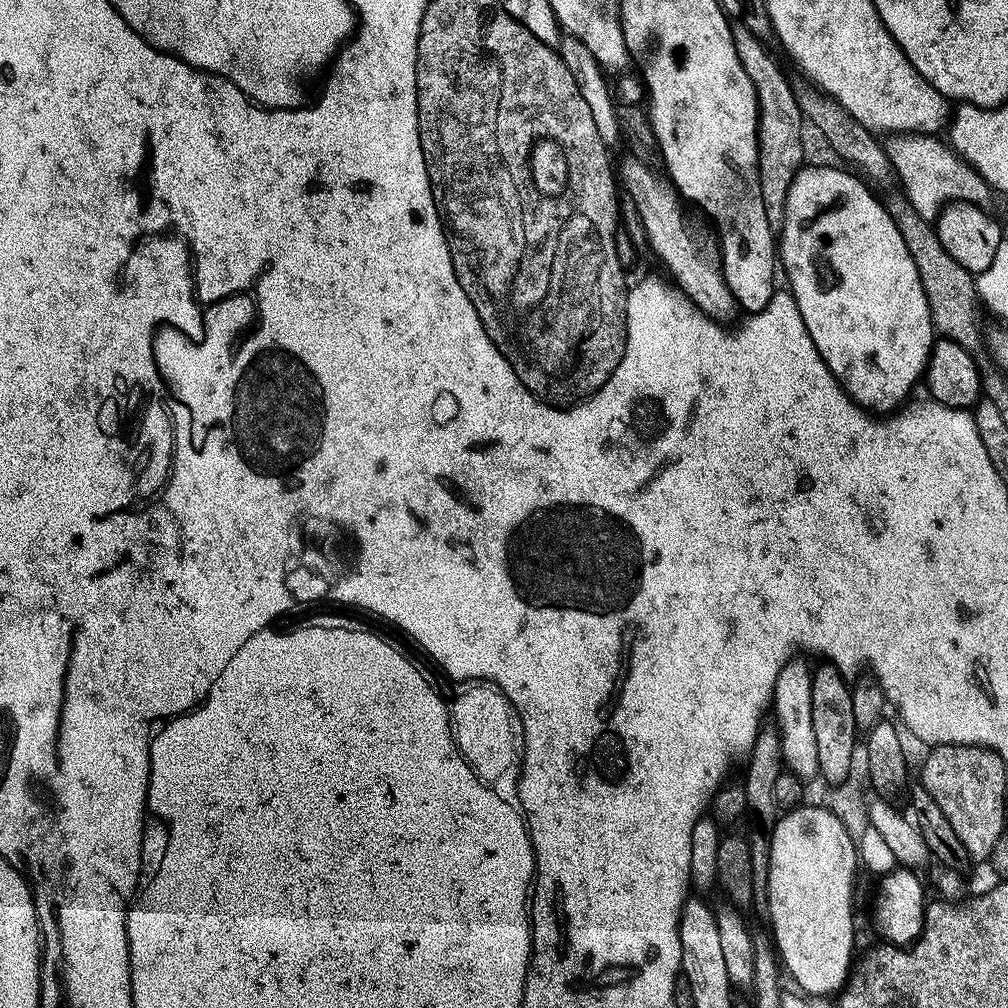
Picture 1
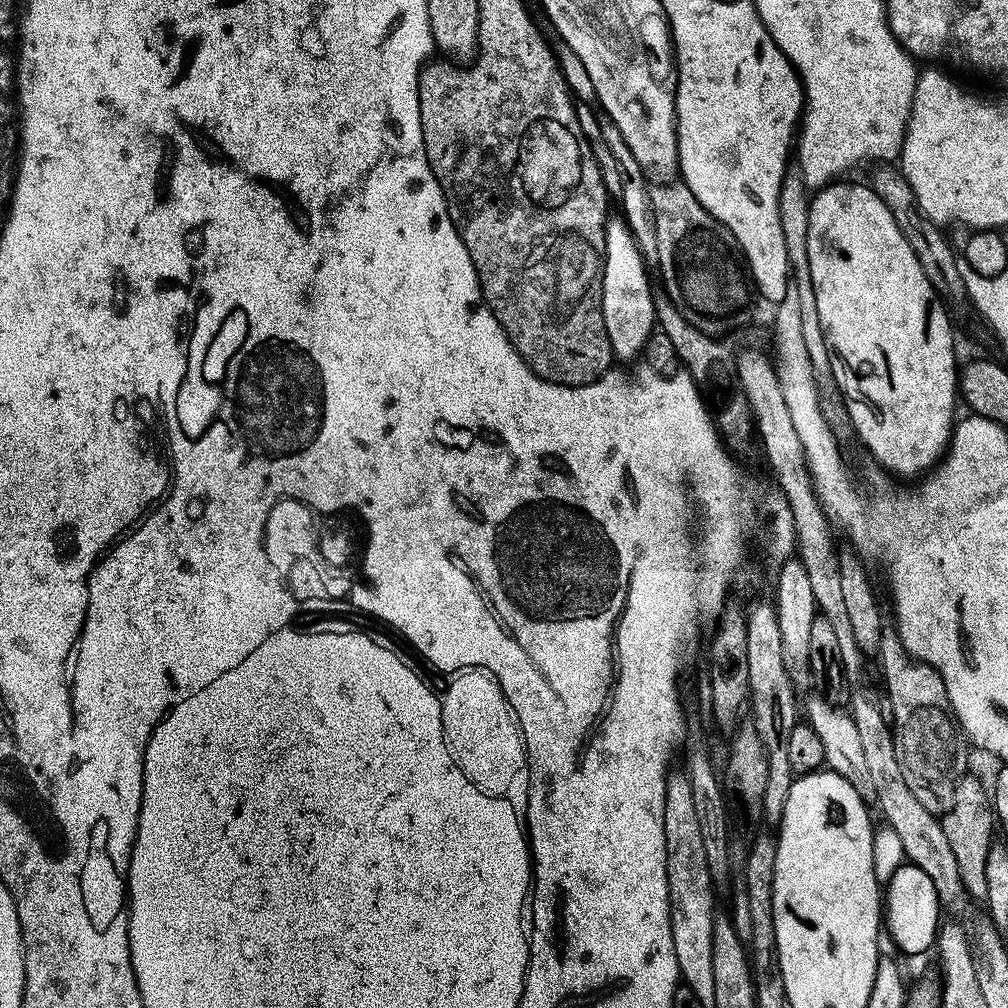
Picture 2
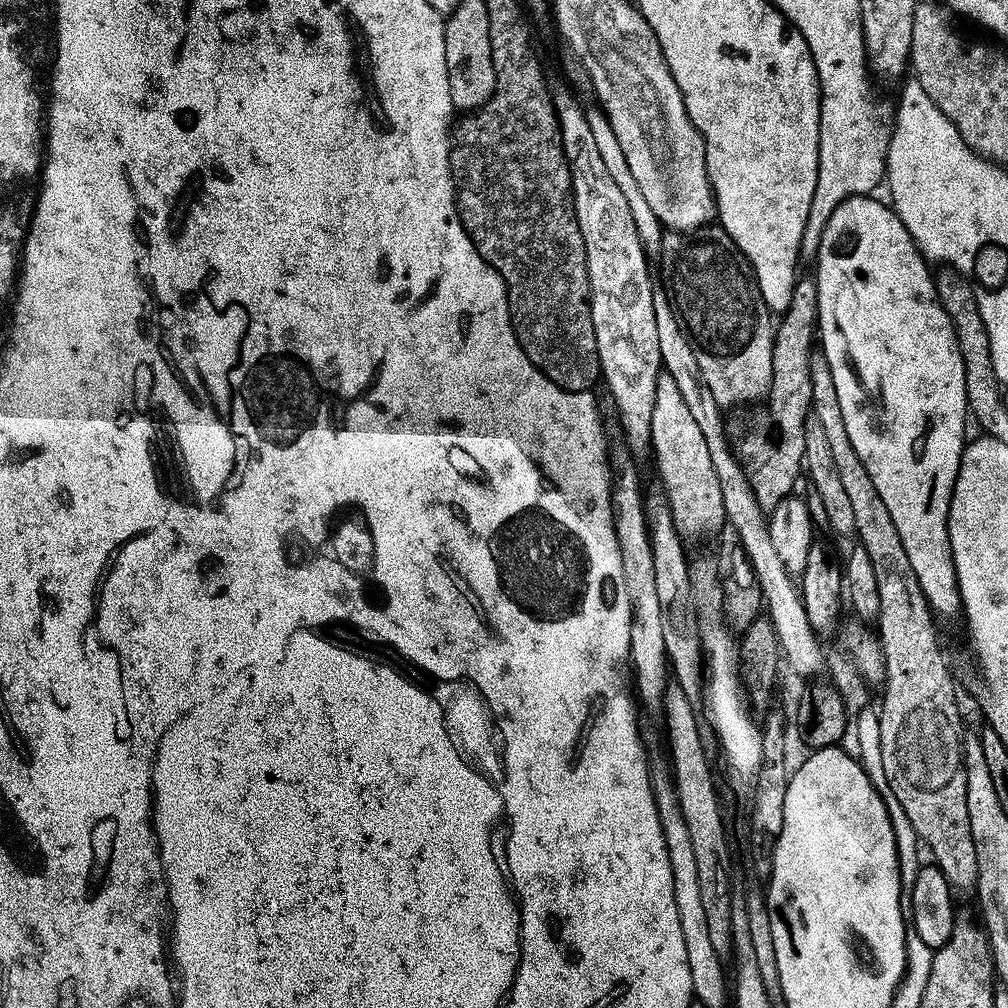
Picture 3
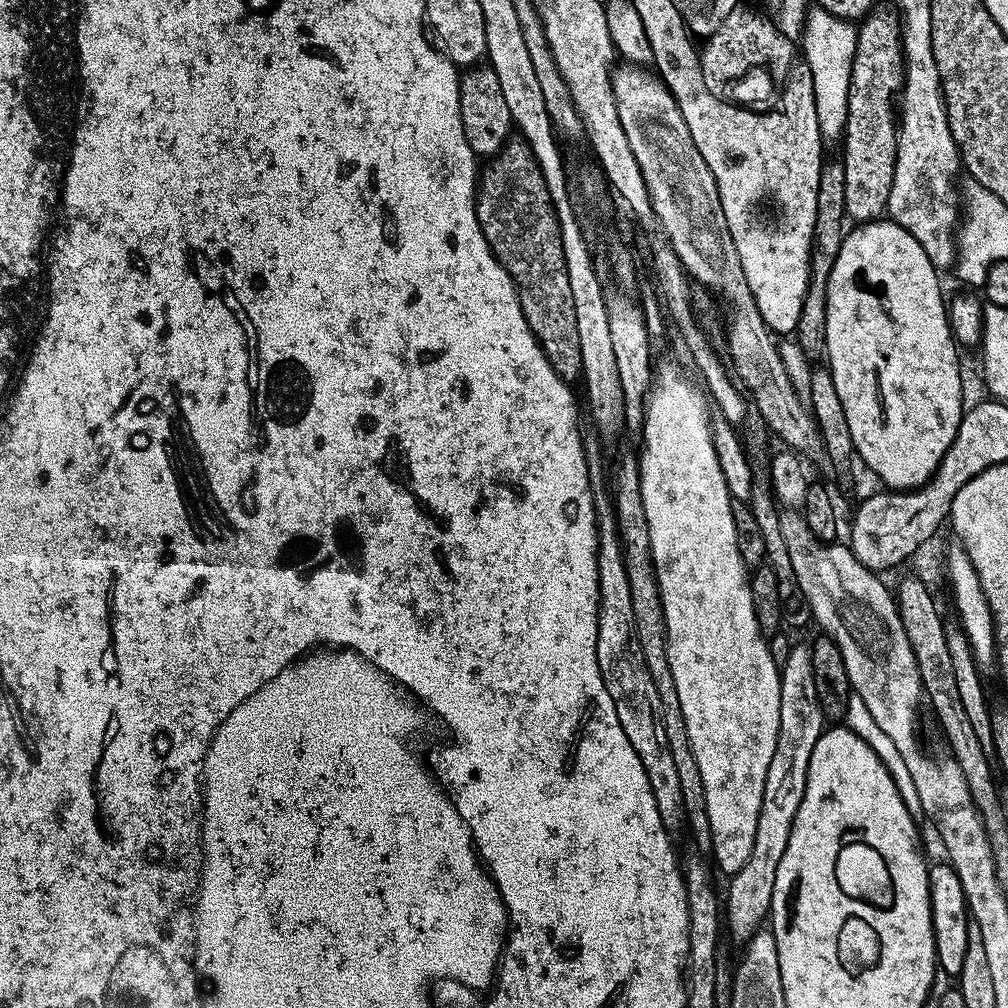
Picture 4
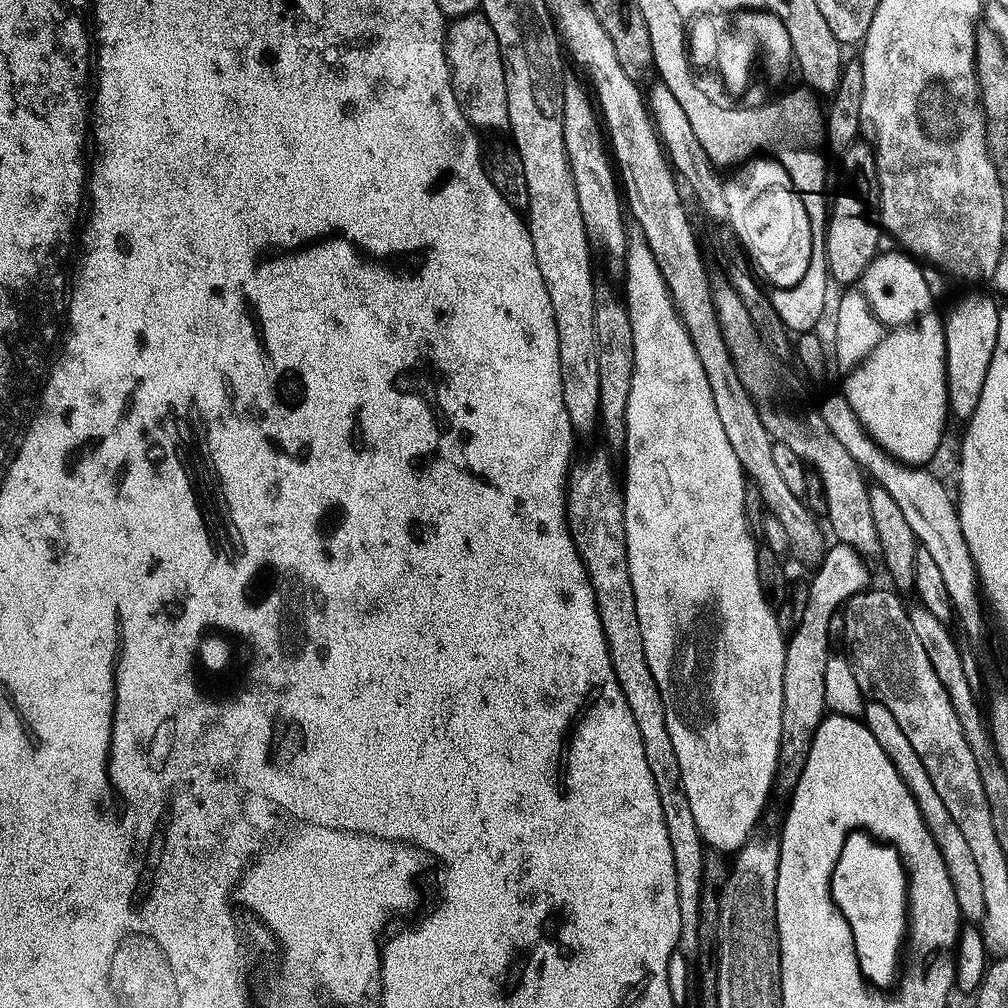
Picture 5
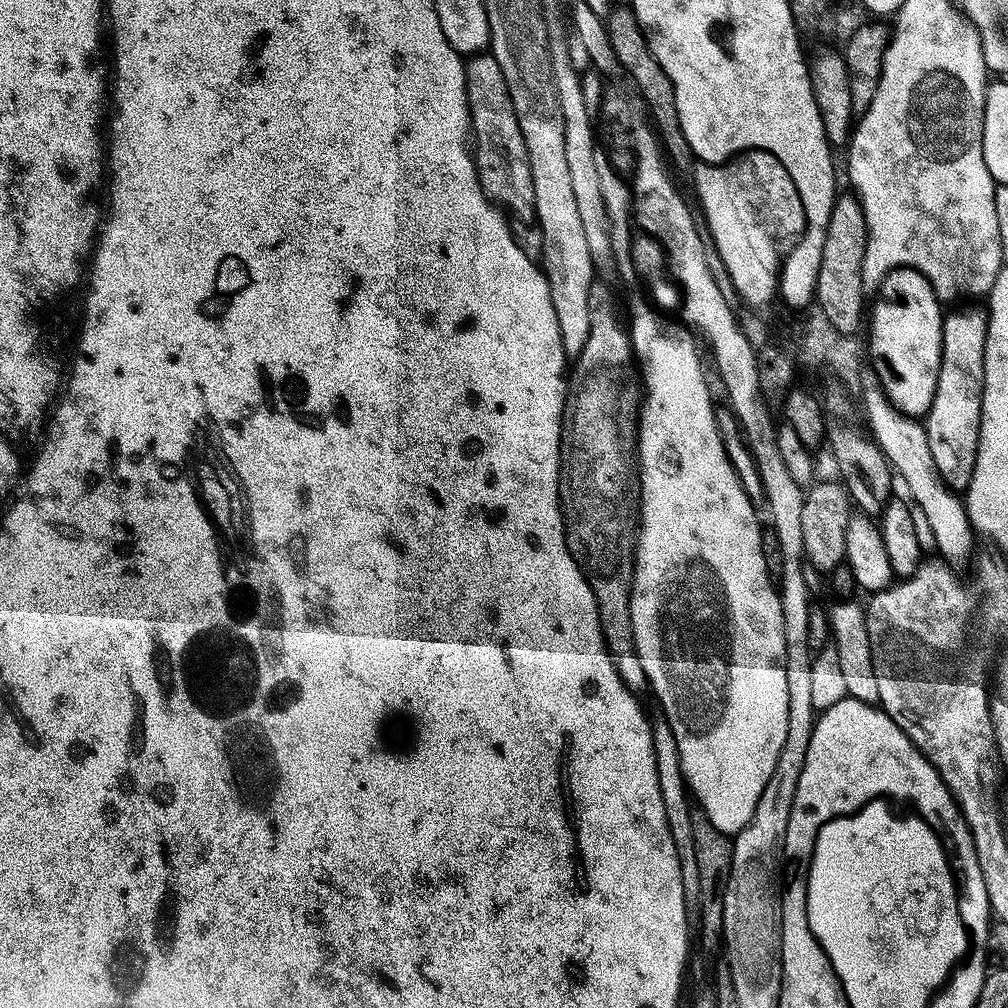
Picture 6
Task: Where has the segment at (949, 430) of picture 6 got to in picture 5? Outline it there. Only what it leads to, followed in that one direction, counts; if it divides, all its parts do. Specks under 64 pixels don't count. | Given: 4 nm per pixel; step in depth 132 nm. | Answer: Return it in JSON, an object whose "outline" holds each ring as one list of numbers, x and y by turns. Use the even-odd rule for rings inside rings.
{"outline":[[968,290,964,297,943,317,944,349,946,350,946,382,948,383,948,407,951,415,967,421,978,406,986,370,990,370,990,358,994,358,994,346,998,342,998,318,1001,305,995,295,987,296,980,290]]}

